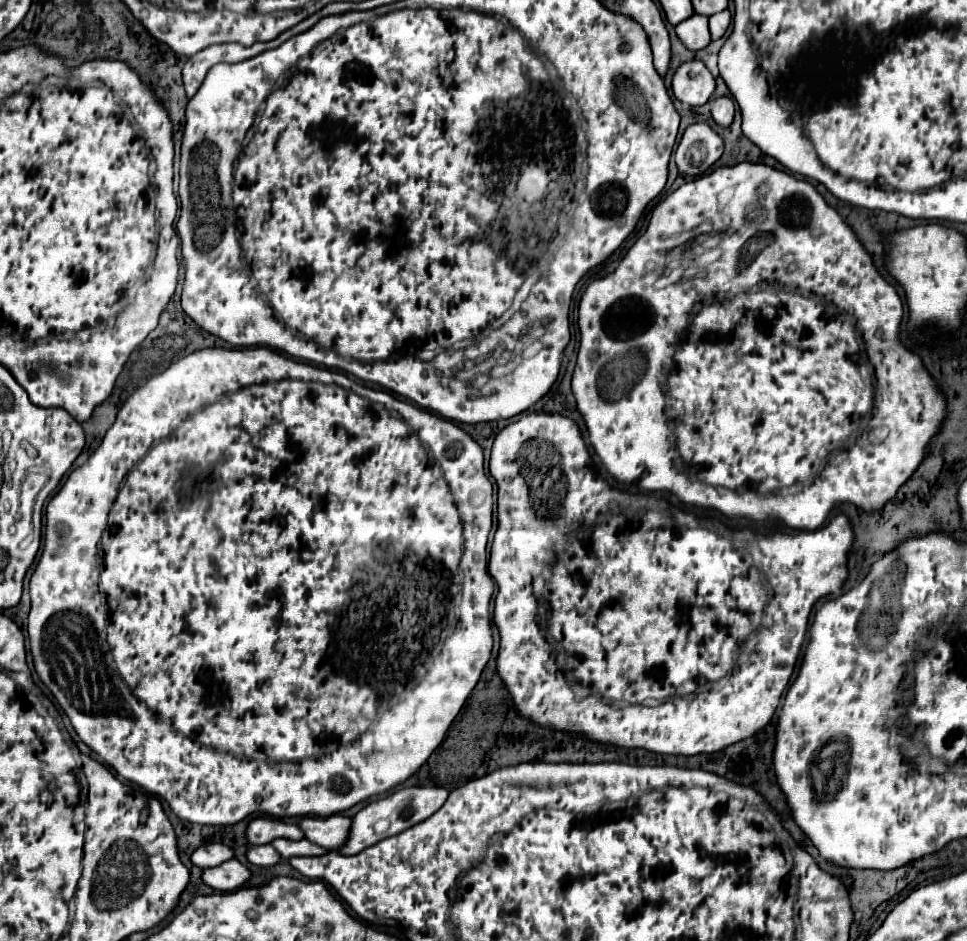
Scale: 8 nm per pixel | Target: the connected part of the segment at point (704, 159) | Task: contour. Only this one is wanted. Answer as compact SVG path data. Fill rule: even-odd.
M693 123L681 137L675 163L685 175L703 175L721 155L723 139L707 123Z

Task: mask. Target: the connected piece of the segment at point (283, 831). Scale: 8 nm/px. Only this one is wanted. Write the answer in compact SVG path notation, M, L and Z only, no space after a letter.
M255 817L249 821L245 837L247 837L249 845L265 845L277 837L303 839L303 833L293 823L285 823L281 819L269 819L269 817Z

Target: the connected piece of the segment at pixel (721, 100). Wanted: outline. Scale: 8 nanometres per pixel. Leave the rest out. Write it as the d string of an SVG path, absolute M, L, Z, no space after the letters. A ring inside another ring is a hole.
M717 97L711 105L711 115L717 125L729 127L733 123L733 115L735 115L735 101L731 97Z

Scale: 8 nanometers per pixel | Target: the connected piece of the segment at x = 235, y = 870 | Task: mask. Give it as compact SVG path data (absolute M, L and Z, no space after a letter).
M229 859L213 869L203 869L203 883L217 891L235 891L249 879L249 869L237 859Z

